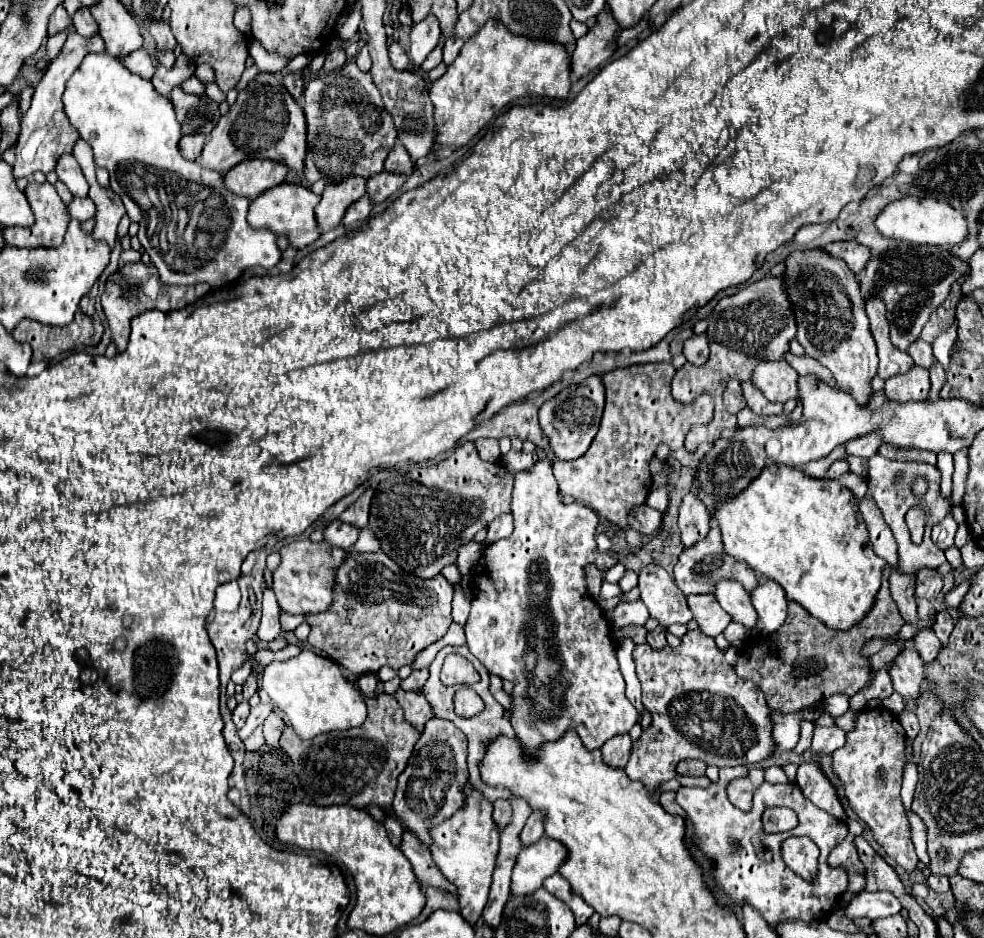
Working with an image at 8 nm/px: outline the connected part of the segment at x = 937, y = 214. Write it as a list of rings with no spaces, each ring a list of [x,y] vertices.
[[[903,197],[897,201],[887,203],[881,213],[875,219],[875,225],[883,237],[899,239],[899,241],[909,241],[909,243],[919,243],[919,245],[955,245],[963,241],[967,235],[967,223],[963,213],[953,209],[951,205],[931,199],[931,197]]]

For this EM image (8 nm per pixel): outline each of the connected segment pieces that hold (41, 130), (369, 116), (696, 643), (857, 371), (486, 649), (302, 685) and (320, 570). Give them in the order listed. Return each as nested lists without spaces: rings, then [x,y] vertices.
[[[71,33],[67,37],[61,53],[51,61],[47,73],[43,75],[41,83],[37,85],[37,89],[33,93],[33,103],[31,103],[29,111],[25,113],[25,117],[21,119],[21,135],[19,135],[19,141],[15,145],[15,155],[17,155],[17,161],[13,167],[15,177],[29,177],[35,171],[49,173],[55,169],[55,163],[63,153],[71,153],[75,141],[79,139],[79,133],[67,121],[61,95],[65,91],[67,79],[81,65],[83,57],[87,53],[105,53],[103,37],[99,33],[95,33],[93,37],[87,39],[87,37],[81,37],[79,33]]]
[[[347,61],[341,69],[313,77],[305,87],[305,117],[307,117],[307,171],[309,183],[325,181],[335,185],[349,177],[371,177],[383,171],[383,163],[395,145],[397,129],[385,107],[369,103],[369,73],[359,71],[353,61]]]
[[[695,629],[683,635],[683,641],[677,649],[669,645],[663,649],[651,649],[651,645],[643,643],[635,647],[633,659],[637,663],[637,675],[643,685],[643,705],[653,715],[653,723],[647,731],[643,731],[641,739],[633,743],[631,761],[625,771],[631,779],[641,781],[651,795],[657,793],[661,783],[675,777],[675,767],[681,761],[701,759],[703,763],[721,769],[759,763],[773,753],[773,723],[769,719],[769,707],[763,691],[755,683],[735,673],[735,669],[725,661],[723,651],[717,649],[713,637],[707,637]]]
[[[809,249],[793,251],[785,259],[785,273],[781,275],[781,279],[797,321],[795,337],[807,353],[803,357],[797,357],[787,351],[785,361],[799,375],[813,373],[830,387],[839,385],[839,389],[847,391],[859,405],[867,405],[873,393],[871,379],[877,375],[877,349],[857,275],[845,265],[843,259],[833,257],[823,249]]]
[[[541,457],[537,459],[537,463],[527,469],[527,471],[519,471],[515,475],[515,489],[513,489],[513,503],[511,503],[511,513],[513,513],[513,519],[515,519],[515,531],[511,533],[509,539],[501,539],[501,541],[495,541],[491,545],[485,547],[483,551],[483,559],[479,561],[477,571],[475,569],[475,585],[477,585],[477,597],[471,601],[471,608],[469,619],[465,623],[465,633],[467,633],[467,647],[471,649],[471,653],[489,669],[489,673],[493,675],[499,675],[501,679],[507,679],[511,677],[511,681],[515,683],[515,689],[513,689],[513,699],[515,699],[515,707],[513,707],[513,717],[511,717],[511,725],[515,729],[515,735],[519,737],[519,741],[523,743],[523,749],[525,753],[531,753],[535,755],[535,749],[545,743],[545,741],[555,741],[559,739],[559,735],[563,735],[567,729],[575,729],[583,741],[583,745],[587,749],[599,749],[607,739],[615,737],[615,735],[623,735],[623,733],[629,733],[631,727],[639,721],[639,715],[635,711],[635,707],[627,701],[625,697],[625,679],[623,675],[619,673],[619,665],[615,661],[615,643],[613,639],[609,637],[609,623],[607,619],[603,617],[603,613],[593,605],[589,593],[587,593],[587,585],[585,585],[585,573],[583,573],[583,567],[587,563],[597,563],[597,567],[601,571],[607,571],[609,567],[613,567],[619,559],[615,555],[615,551],[611,549],[609,553],[601,553],[597,551],[597,545],[595,545],[595,529],[597,529],[597,515],[593,509],[585,507],[585,505],[574,502],[569,505],[565,505],[559,495],[557,495],[557,481],[551,473],[551,459],[547,457]]]
[[[301,651],[297,657],[283,663],[269,663],[263,669],[261,687],[273,699],[273,703],[285,713],[285,719],[291,723],[293,731],[301,739],[311,739],[319,733],[333,729],[357,727],[365,721],[367,709],[363,705],[363,695],[351,687],[339,665],[331,657],[323,657],[315,651]]]
[[[309,539],[295,541],[289,545],[283,545],[279,553],[281,553],[281,565],[273,571],[273,589],[277,595],[279,607],[291,615],[329,611],[333,605],[335,573],[343,565],[349,553],[339,547],[333,547],[325,539],[319,543],[313,543]]]

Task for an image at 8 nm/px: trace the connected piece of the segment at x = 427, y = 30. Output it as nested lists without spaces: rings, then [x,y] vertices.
[[[425,17],[421,23],[413,25],[413,29],[411,29],[411,49],[409,49],[413,69],[419,69],[419,65],[425,61],[425,57],[437,45],[439,37],[441,37],[441,29],[439,29],[437,17]]]

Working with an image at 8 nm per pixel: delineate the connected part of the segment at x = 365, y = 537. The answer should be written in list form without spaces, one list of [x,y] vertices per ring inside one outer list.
[[[369,527],[361,529],[361,531],[359,531],[359,539],[357,539],[355,545],[353,545],[353,553],[375,553],[375,551],[379,551],[379,549],[381,549],[379,539],[371,533],[371,529],[369,529]]]

